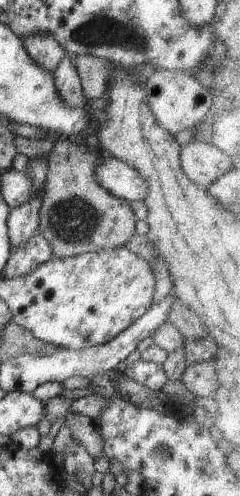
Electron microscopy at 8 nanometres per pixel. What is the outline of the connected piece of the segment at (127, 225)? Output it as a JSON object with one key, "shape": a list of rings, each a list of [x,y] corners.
{"shape":[[[63,137],[55,140],[48,156],[37,230],[37,234],[50,242],[53,256],[69,258],[106,248],[119,248],[135,236],[138,218],[132,212],[132,204],[107,193],[96,180],[94,170],[102,158],[102,152],[86,144],[73,144]]]}

